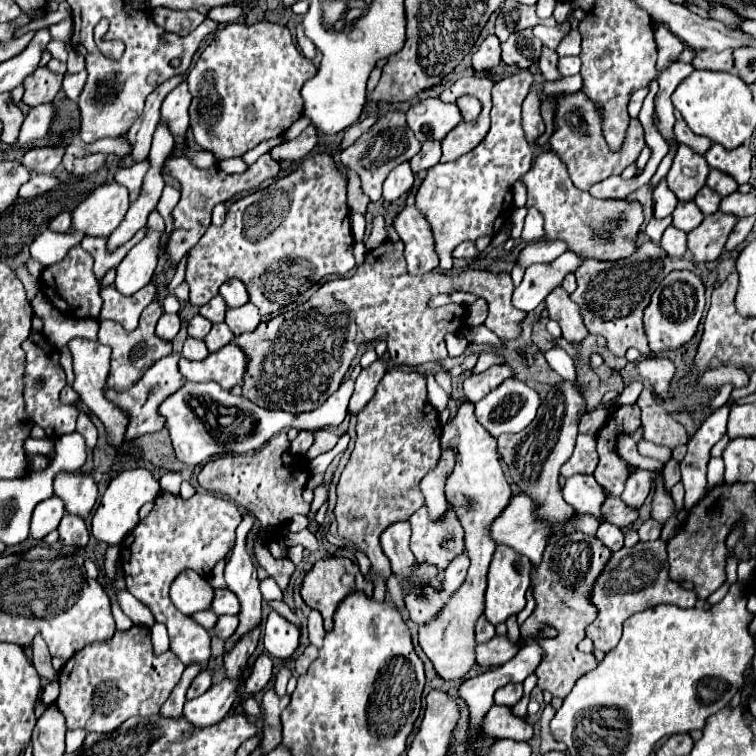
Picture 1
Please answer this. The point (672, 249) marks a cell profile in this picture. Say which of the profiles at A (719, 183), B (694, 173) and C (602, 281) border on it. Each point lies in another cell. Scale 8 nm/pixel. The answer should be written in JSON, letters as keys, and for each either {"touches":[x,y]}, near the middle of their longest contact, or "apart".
{"A":"apart","B":"apart","C":{"touches":[668,255]}}

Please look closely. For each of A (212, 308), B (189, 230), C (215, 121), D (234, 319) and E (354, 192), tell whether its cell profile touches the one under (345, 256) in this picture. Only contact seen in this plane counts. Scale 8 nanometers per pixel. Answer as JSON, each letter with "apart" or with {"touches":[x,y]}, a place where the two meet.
{"A":{"touches":[209,300]},"B":{"touches":[196,241]},"C":"apart","D":{"touches":[256,307]},"E":{"touches":[346,194]}}

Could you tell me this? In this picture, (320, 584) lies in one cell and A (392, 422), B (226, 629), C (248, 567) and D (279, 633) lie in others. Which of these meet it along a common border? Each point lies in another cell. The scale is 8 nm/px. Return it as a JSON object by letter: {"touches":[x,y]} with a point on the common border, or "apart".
{"A":{"touches":[369,585]},"B":"apart","C":"apart","D":"apart"}

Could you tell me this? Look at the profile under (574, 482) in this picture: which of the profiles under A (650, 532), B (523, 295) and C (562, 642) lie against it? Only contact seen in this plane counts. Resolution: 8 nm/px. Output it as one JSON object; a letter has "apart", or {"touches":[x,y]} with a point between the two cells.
{"A":"apart","B":"apart","C":{"touches":[576,510]}}

